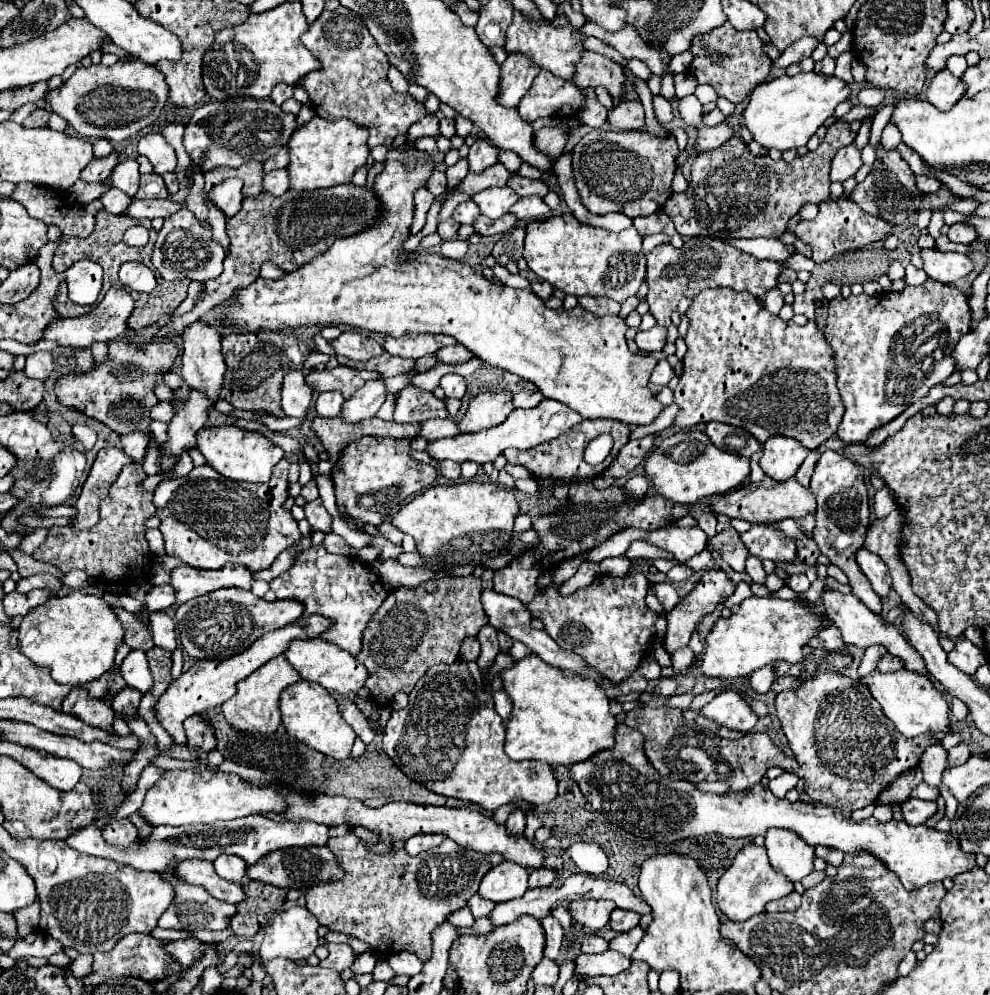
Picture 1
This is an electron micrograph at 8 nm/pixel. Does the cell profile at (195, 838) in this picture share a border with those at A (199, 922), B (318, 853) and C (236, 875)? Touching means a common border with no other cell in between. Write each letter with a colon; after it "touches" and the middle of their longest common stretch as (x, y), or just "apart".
A: touches (168, 866)
B: touches (286, 849)
C: touches (231, 854)

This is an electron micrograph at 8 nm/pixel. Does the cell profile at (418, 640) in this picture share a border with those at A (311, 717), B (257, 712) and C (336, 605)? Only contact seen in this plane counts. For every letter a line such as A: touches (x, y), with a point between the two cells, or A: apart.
A: apart
B: apart
C: touches (368, 623)

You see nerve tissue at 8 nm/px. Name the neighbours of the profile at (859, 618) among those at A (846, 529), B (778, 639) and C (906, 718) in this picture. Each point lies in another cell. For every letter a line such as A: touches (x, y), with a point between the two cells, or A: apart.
A: touches (865, 605)
B: touches (823, 607)
C: touches (916, 672)

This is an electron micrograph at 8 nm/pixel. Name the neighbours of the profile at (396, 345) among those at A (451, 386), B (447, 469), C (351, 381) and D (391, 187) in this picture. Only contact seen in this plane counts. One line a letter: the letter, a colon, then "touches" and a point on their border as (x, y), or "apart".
A: apart
B: apart
C: apart
D: touches (423, 334)

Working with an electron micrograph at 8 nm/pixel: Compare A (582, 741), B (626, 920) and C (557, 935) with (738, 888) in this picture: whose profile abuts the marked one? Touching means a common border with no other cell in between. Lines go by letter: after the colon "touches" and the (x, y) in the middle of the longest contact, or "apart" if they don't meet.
A: apart
B: apart
C: apart

